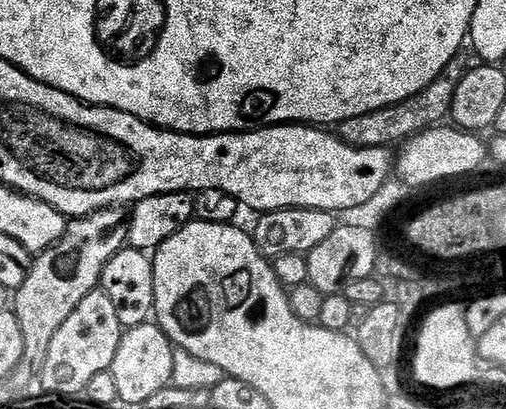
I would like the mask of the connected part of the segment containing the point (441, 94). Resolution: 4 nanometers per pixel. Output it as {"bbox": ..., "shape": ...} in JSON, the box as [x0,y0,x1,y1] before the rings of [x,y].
{"bbox":[339,57,465,148],"shape":[[[462,57],[454,58],[440,72],[437,80],[430,82],[424,90],[416,90],[413,96],[400,98],[397,104],[383,107],[380,114],[371,114],[371,117],[358,118],[348,122],[346,125],[339,123],[339,137],[345,142],[350,142],[352,146],[391,148],[394,147],[394,142],[402,144],[408,138],[414,138],[415,135],[423,133],[424,130],[440,125],[450,115],[454,93],[457,92],[458,85],[465,73],[463,61]]]}

